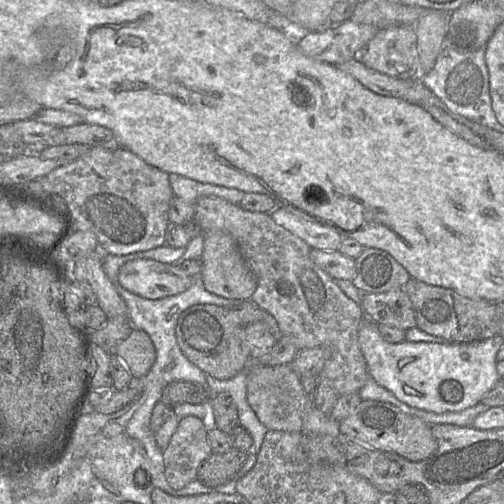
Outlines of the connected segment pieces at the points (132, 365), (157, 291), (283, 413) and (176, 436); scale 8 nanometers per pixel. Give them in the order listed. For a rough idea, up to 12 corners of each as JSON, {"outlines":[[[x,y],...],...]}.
{"outlines":[[[132,329],[114,354],[133,379],[156,359],[150,336]],[[149,258],[126,262],[120,284],[147,299],[187,290],[193,276]],[[289,364],[247,370],[268,430],[301,432],[313,400]],[[180,419],[162,451],[168,484],[196,479],[211,454],[204,422]]]}

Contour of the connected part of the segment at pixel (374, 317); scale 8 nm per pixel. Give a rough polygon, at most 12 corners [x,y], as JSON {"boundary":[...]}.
{"boundary":[[401,288],[363,293],[374,323],[406,331],[415,312]]}

